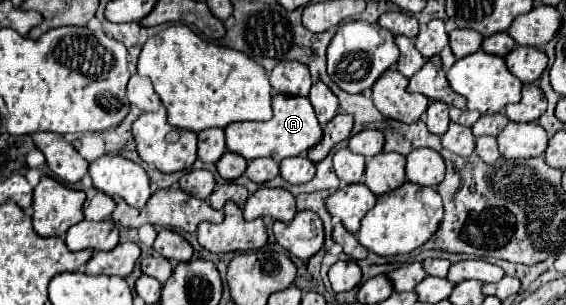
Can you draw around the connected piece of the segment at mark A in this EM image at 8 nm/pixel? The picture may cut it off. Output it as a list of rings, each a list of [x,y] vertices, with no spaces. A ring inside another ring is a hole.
[[[277,94],[272,98],[273,116],[269,122],[233,122],[225,128],[227,148],[247,161],[259,157],[271,157],[277,162],[283,158],[299,156],[301,152],[313,148],[321,136],[323,128],[313,112],[307,98]]]

